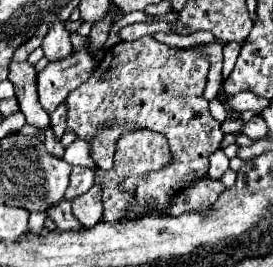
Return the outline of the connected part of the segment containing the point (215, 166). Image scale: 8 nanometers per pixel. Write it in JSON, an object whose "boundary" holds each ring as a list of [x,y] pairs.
{"boundary":[[[216,150],[214,156],[210,156],[210,170],[208,170],[208,174],[212,178],[220,178],[226,170],[228,170],[228,156],[224,154],[224,150]]]}

